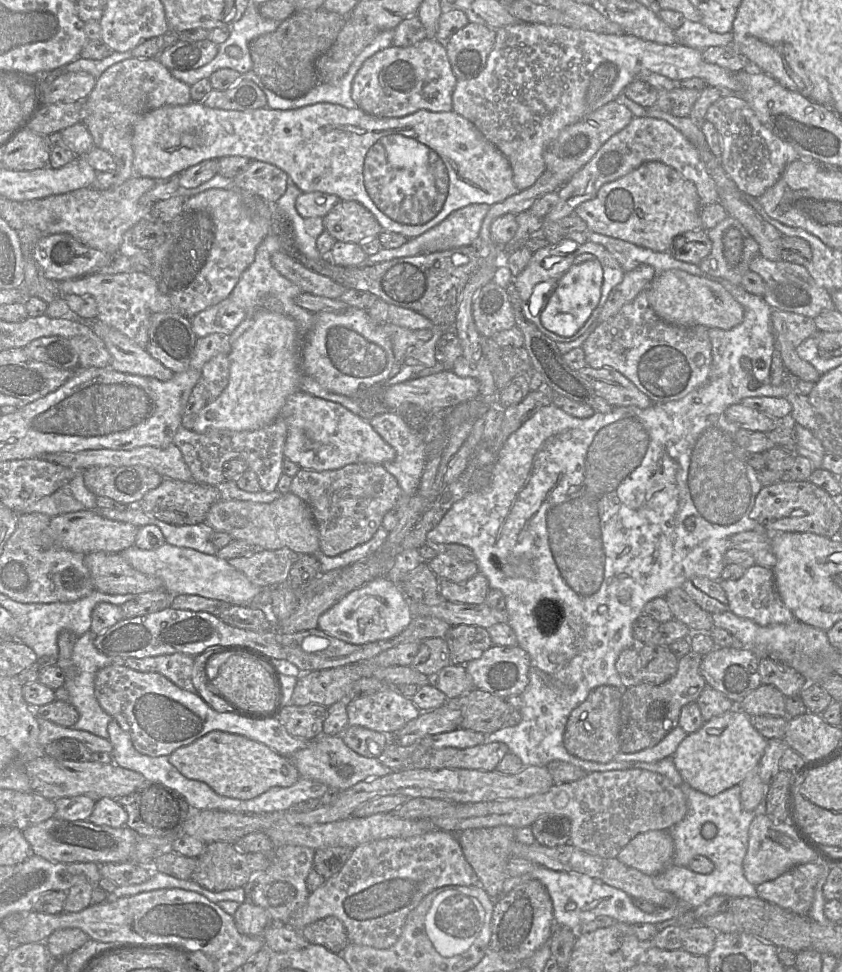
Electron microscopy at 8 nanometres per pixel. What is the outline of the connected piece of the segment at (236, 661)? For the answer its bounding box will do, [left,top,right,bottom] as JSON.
[208,653,276,712]

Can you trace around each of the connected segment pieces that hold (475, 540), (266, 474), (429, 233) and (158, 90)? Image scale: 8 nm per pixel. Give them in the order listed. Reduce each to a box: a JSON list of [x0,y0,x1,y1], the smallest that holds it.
[[425,277,815,770],[173,417,287,492],[366,203,490,264],[82,58,191,186]]

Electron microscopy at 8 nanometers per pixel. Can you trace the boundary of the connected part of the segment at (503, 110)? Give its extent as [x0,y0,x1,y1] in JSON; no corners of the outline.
[452,21,741,191]

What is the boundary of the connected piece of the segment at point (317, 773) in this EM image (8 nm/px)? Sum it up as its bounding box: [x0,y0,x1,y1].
[290,735,394,791]

